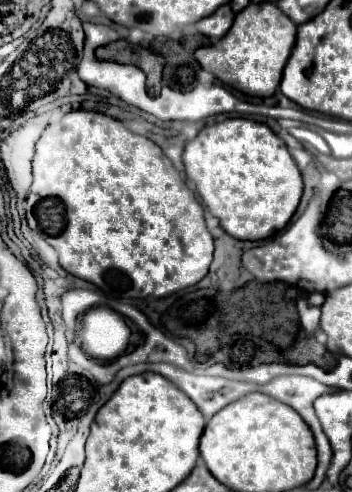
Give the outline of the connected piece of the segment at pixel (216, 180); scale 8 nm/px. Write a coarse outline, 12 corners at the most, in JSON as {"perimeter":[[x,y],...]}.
{"perimeter":[[254,120],[204,126],[184,168],[238,240],[290,222],[302,176]]}

